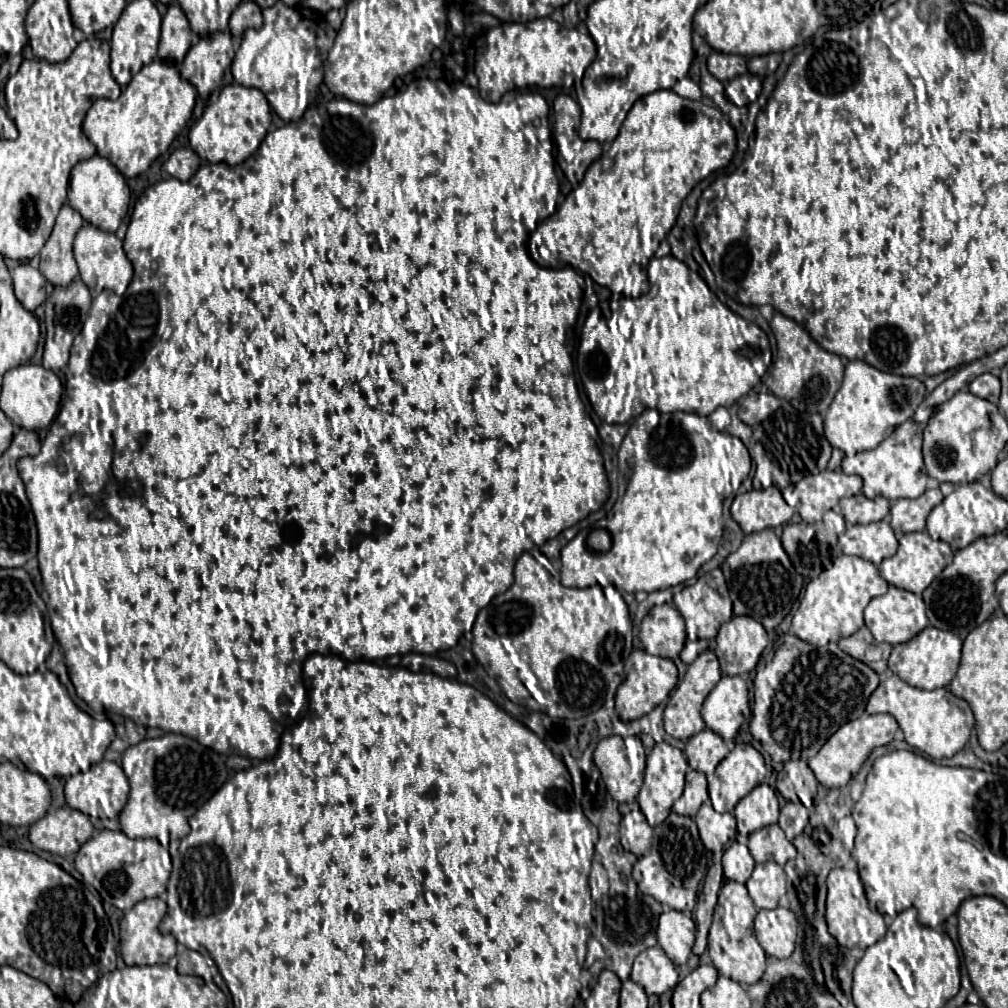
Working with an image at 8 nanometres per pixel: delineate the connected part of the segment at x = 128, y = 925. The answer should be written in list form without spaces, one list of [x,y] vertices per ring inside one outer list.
[[[144,899],[136,903],[120,924],[120,954],[126,965],[156,965],[169,961],[177,952],[177,941],[170,935],[158,931],[158,923],[166,915],[166,903],[162,899]]]

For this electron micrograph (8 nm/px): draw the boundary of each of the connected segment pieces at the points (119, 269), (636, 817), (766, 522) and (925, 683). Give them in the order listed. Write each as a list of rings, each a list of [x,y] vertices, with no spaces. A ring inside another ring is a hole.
[[[86,221],[74,239],[74,257],[80,267],[80,279],[88,285],[92,293],[112,289],[114,293],[122,295],[126,291],[132,279],[132,263],[122,249],[122,241],[114,233],[98,229]]]
[[[622,803],[620,805],[622,823],[620,823],[620,841],[626,851],[642,857],[650,853],[653,839],[653,828],[648,825],[644,813],[638,803]]]
[[[778,487],[736,495],[730,511],[732,519],[742,527],[744,533],[784,525],[794,515],[794,509],[784,501]]]
[[[928,625],[922,633],[918,633],[918,637],[910,639],[908,643],[894,645],[888,667],[912,687],[938,689],[938,687],[948,687],[950,681],[954,679],[960,667],[960,653],[962,653],[962,639],[956,633]]]

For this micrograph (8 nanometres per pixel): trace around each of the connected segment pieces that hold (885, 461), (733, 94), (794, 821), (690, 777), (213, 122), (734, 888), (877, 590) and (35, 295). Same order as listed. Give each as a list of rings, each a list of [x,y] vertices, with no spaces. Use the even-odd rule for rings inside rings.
[[[922,401],[922,405],[916,409],[914,417],[910,417],[910,421],[902,423],[886,441],[882,441],[882,445],[878,445],[872,451],[864,451],[854,457],[846,456],[843,459],[841,467],[844,473],[860,475],[864,479],[862,491],[866,497],[882,495],[890,501],[896,501],[902,497],[916,499],[926,491],[928,473],[926,473],[926,467],[922,461],[922,431],[932,413],[934,413],[934,407],[928,401]],[[918,433],[920,433],[920,439],[918,439]]]
[[[752,74],[738,76],[728,81],[725,86],[726,96],[738,107],[744,107],[755,102],[761,91],[762,80]]]
[[[788,801],[780,810],[778,824],[790,841],[800,835],[809,823],[807,808],[801,803]]]
[[[688,769],[686,773],[686,789],[682,793],[682,797],[674,803],[674,811],[678,815],[688,815],[688,817],[696,817],[698,809],[702,803],[709,800],[707,789],[707,779],[704,773]]]
[[[226,85],[216,103],[206,105],[202,117],[190,127],[190,145],[208,163],[238,165],[264,141],[270,127],[270,105],[262,91],[244,85]]]
[[[726,881],[718,893],[718,905],[714,909],[714,921],[708,935],[708,955],[714,967],[722,975],[746,985],[758,981],[766,969],[766,953],[754,937],[756,913],[758,909],[750,899],[746,885],[736,881]]]
[[[840,555],[830,569],[824,569],[806,587],[804,599],[792,619],[792,633],[810,645],[826,645],[842,637],[850,637],[864,625],[864,609],[872,597],[888,591],[888,583],[880,577],[878,567],[860,557]]]
[[[20,263],[12,271],[12,279],[16,297],[28,311],[34,311],[38,305],[42,305],[46,299],[46,277],[38,269],[30,267],[28,263]]]

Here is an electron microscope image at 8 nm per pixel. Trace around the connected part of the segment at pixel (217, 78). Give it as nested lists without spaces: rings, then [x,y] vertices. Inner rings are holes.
[[[218,31],[210,37],[202,37],[198,45],[192,45],[182,67],[180,75],[190,81],[200,97],[208,97],[222,83],[224,69],[230,67],[236,55],[234,37],[230,31]]]

